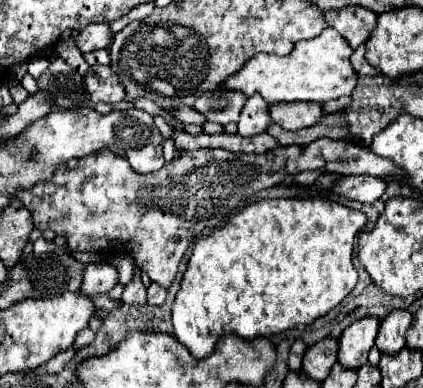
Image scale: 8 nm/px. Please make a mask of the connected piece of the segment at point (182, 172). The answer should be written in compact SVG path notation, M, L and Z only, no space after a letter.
M318 139L306 147L276 147L260 155L232 153L226 149L184 151L176 161L148 175L136 173L124 157L118 157L110 149L102 149L90 157L82 157L74 169L60 165L52 179L40 181L30 191L18 191L16 199L32 213L36 229L52 229L58 235L66 235L74 251L126 249L154 283L168 289L194 233L220 225L242 201L262 189L280 185L286 175L322 167L328 173L340 175L374 175L382 179L406 177L392 161L344 139Z

